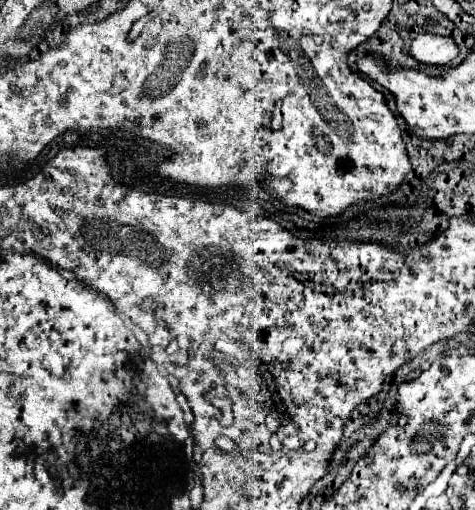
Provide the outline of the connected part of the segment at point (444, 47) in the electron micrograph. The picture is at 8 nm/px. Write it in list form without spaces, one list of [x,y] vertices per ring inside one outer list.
[[[417,35],[411,43],[411,55],[427,65],[445,65],[457,57],[457,47],[451,39],[437,35]]]

